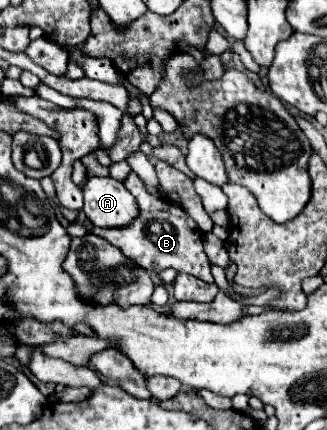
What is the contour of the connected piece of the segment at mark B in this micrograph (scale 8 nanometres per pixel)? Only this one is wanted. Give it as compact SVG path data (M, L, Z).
M131 172L131 176L125 180L125 188L139 202L139 210L141 210L139 218L125 228L93 228L93 232L99 238L109 240L129 260L133 260L135 264L139 264L141 268L145 268L149 272L175 268L179 274L191 274L207 284L213 284L209 258L203 250L203 236L201 236L201 230L195 224L195 220L189 214L171 214L169 208L173 204L167 204L161 198L151 196L135 172Z

